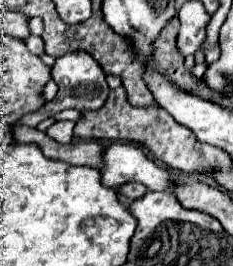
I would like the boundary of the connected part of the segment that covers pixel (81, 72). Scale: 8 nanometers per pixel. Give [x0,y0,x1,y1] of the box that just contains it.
[16,52,108,126]

